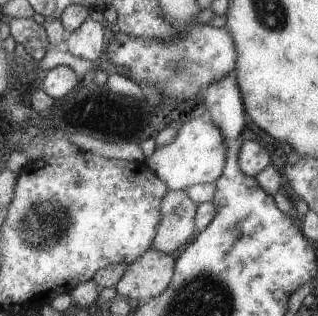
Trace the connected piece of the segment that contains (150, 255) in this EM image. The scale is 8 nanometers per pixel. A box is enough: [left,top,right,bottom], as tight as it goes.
[115,248,173,299]

